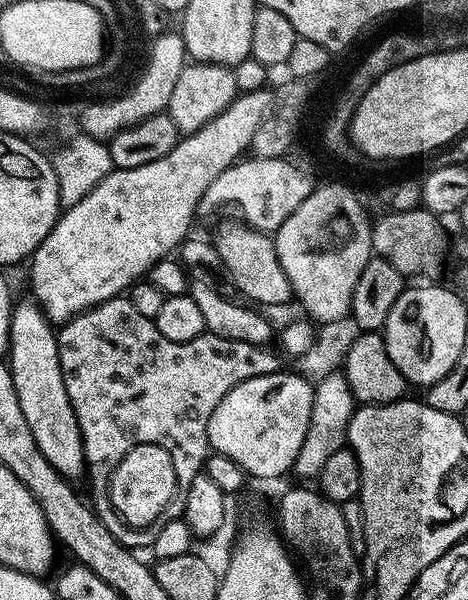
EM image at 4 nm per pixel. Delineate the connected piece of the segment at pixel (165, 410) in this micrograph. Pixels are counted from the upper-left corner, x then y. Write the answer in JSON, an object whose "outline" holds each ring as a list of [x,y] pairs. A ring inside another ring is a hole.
{"outline":[[[119,295],[108,299],[104,303],[99,305],[93,305],[91,309],[86,309],[82,313],[78,313],[71,319],[71,321],[65,322],[57,330],[58,335],[58,350],[60,351],[60,371],[64,375],[64,387],[68,387],[68,399],[72,399],[72,407],[76,411],[76,419],[80,423],[80,431],[82,432],[82,438],[84,439],[84,447],[86,448],[86,459],[88,462],[88,478],[90,477],[90,485],[94,488],[94,501],[92,500],[92,508],[98,517],[104,523],[104,527],[108,527],[108,531],[112,531],[112,535],[131,551],[141,550],[141,545],[146,547],[153,546],[156,535],[160,535],[160,531],[152,531],[150,533],[128,533],[124,529],[124,525],[110,515],[110,511],[106,511],[110,507],[110,477],[108,475],[108,469],[118,461],[118,457],[128,449],[128,447],[142,447],[142,443],[148,443],[148,441],[160,441],[162,445],[166,447],[172,447],[174,449],[174,455],[176,455],[176,469],[178,469],[178,485],[180,485],[180,493],[176,497],[176,505],[168,509],[168,513],[164,515],[164,519],[160,521],[160,525],[164,527],[164,523],[172,523],[179,520],[185,514],[186,511],[186,492],[188,487],[192,487],[192,479],[196,479],[198,473],[203,472],[206,458],[208,456],[208,450],[210,449],[210,440],[208,439],[208,419],[212,419],[212,411],[216,411],[217,405],[220,403],[220,399],[224,399],[224,395],[228,395],[228,391],[232,391],[232,387],[236,387],[240,383],[244,383],[248,379],[253,377],[259,377],[260,375],[268,375],[269,373],[279,372],[280,365],[278,365],[278,357],[273,353],[273,348],[265,345],[253,345],[252,343],[246,343],[240,339],[228,339],[224,337],[218,337],[214,333],[203,333],[201,337],[192,339],[188,343],[176,343],[172,339],[164,339],[164,335],[160,335],[160,331],[154,326],[153,320],[144,315],[140,315],[140,311],[136,311],[136,307],[132,307],[129,296]]]}

